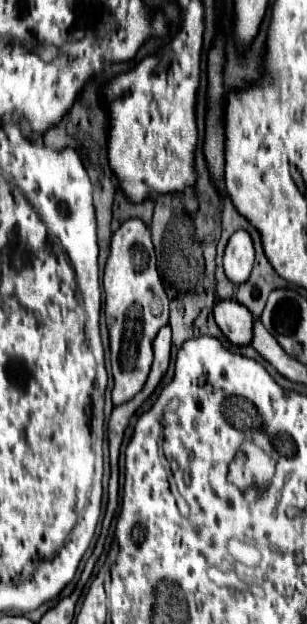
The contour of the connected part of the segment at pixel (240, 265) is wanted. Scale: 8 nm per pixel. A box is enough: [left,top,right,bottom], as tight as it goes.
[223,231,255,285]

